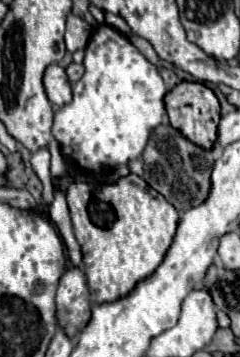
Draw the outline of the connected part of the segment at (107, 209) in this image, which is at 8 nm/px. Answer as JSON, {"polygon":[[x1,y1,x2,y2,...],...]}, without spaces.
{"polygon":[[129,173,127,177,119,177,117,181,105,185,105,187,91,187,89,183,71,183,67,187,67,205,75,229,75,237,83,249,83,273,87,277,91,303,107,303,117,301,133,291,133,287,149,277,159,263,163,261,175,229,179,215,163,195,159,195,151,185,147,185,139,175]]}

